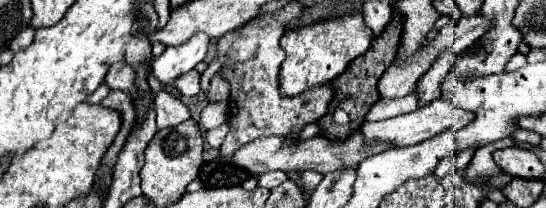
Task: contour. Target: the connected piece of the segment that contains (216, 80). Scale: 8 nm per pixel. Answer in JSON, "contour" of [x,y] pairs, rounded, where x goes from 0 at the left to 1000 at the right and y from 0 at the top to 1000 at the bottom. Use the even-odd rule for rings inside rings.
{"contour":[[[392,361],[381,428],[381,476],[392,495],[418,495],[421,476],[421,409],[403,361]]]}

